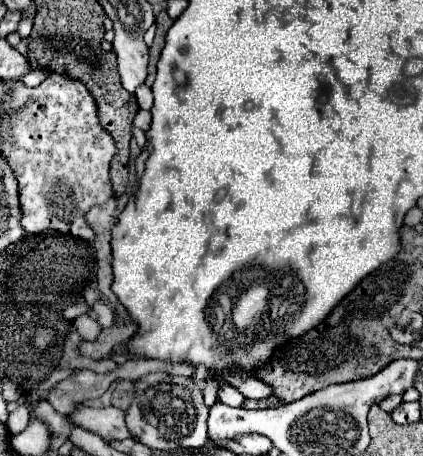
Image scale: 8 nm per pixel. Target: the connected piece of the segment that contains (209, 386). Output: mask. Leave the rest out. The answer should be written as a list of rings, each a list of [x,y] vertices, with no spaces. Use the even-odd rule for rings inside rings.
[[[212,371],[207,372],[206,386],[203,388],[204,403],[211,408],[217,402],[217,391],[219,389],[219,375]]]

